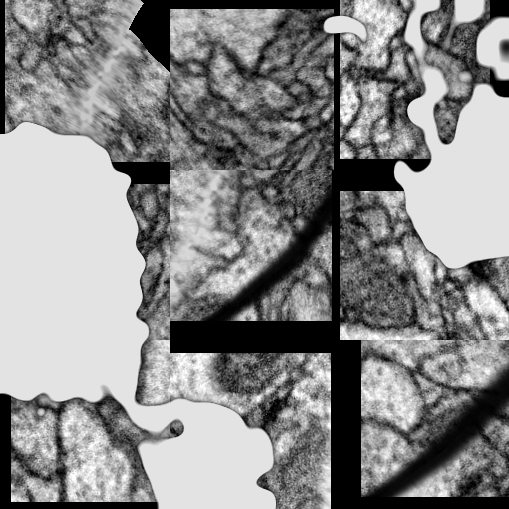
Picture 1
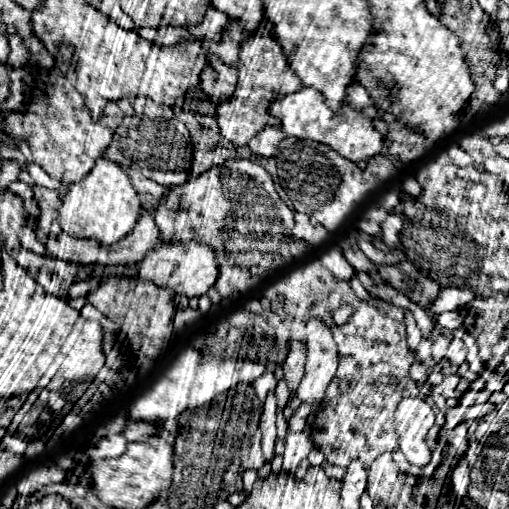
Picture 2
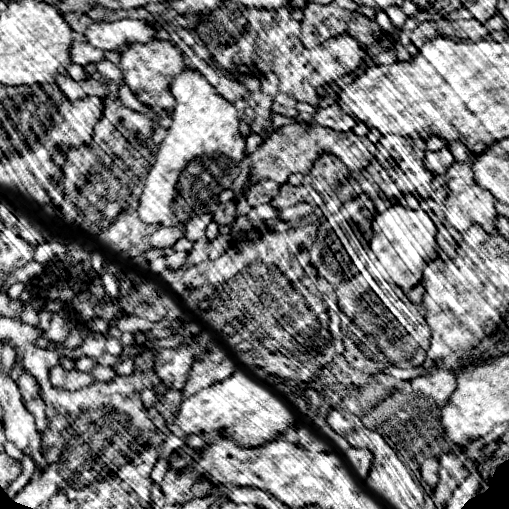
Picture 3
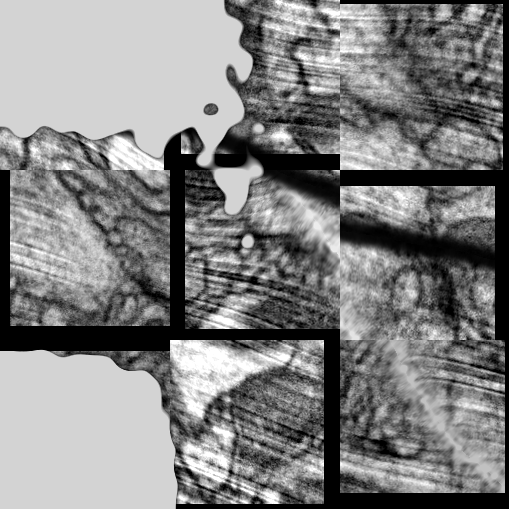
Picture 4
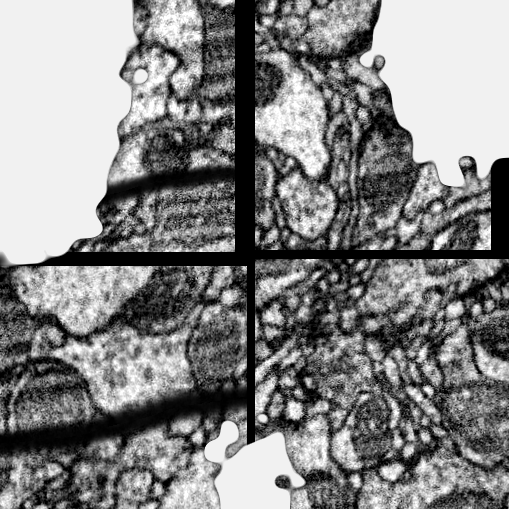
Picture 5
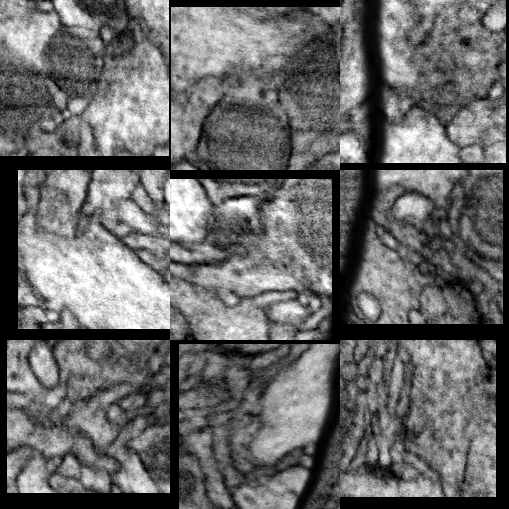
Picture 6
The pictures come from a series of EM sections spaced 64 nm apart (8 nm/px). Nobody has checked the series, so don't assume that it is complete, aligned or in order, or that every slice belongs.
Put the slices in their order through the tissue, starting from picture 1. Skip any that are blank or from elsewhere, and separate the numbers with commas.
1, 2, 6, 4, 5, 3

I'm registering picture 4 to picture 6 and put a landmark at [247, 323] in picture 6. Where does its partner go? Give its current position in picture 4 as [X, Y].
[191, 270]

